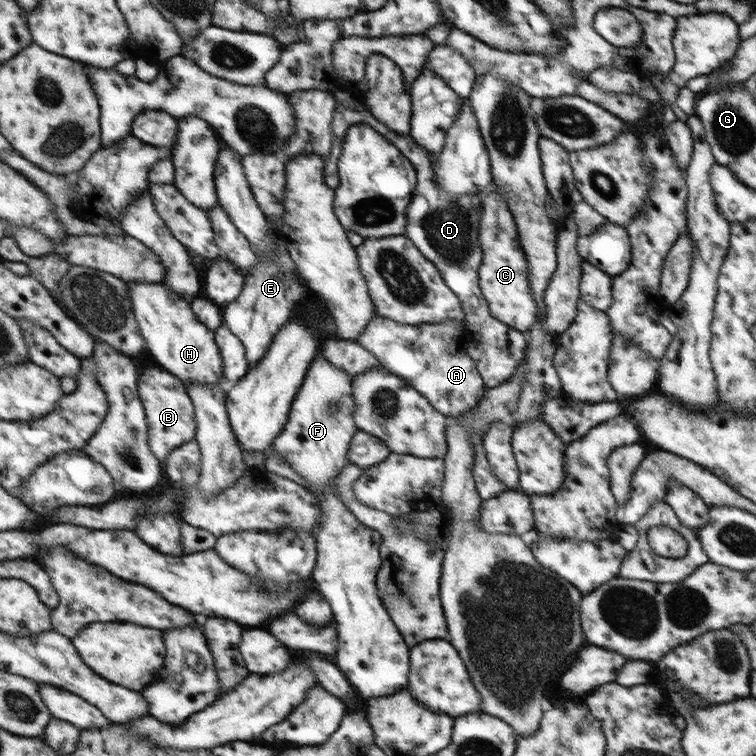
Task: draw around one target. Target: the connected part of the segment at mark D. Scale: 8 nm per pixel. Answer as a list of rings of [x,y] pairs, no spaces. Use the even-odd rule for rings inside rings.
[[[339,101],[336,103],[332,119],[332,150],[327,156],[325,171],[326,183],[333,189],[339,185],[337,164],[342,152],[344,137],[352,125],[368,125],[376,129],[376,132],[387,137],[415,165],[418,172],[418,186],[407,208],[408,223],[404,235],[413,242],[428,261],[436,266],[448,288],[452,289],[452,292],[455,292],[462,302],[468,339],[465,344],[466,351],[475,361],[487,389],[494,389],[507,383],[515,375],[519,364],[525,358],[529,341],[527,334],[512,329],[511,325],[503,324],[489,312],[489,305],[479,288],[479,264],[482,264],[482,256],[484,256],[482,247],[480,247],[479,234],[483,195],[477,193],[451,196],[451,193],[445,192],[443,185],[438,183],[435,155],[426,153],[426,149],[410,136],[404,136],[395,129],[388,128],[388,125],[365,108],[355,109],[350,104]]]

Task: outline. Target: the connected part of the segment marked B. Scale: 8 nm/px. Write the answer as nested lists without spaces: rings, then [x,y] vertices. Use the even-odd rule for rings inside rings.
[[[157,364],[144,370],[141,368],[141,374],[138,376],[138,392],[146,410],[150,450],[154,456],[159,457],[162,464],[165,464],[175,448],[188,441],[194,441],[198,434],[198,418],[195,416],[194,402],[183,382]]]

